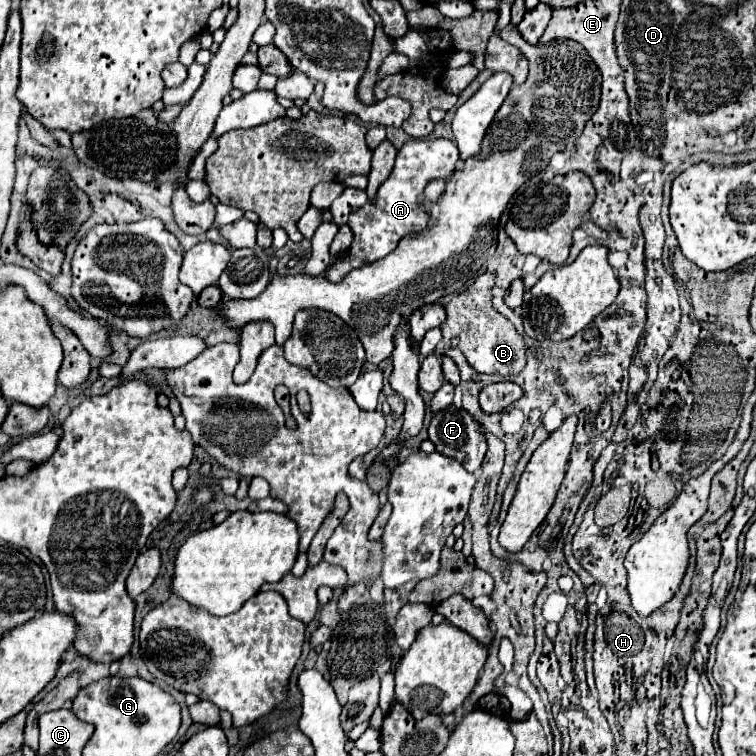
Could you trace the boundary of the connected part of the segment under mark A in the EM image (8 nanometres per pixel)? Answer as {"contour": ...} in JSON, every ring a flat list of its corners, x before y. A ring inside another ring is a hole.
{"contour":[[430,138,430,140,408,140,400,148,396,156,393,170,380,184,376,200,366,202,362,208,350,212,348,226,354,234,352,244,348,248,348,254,344,258,336,258,326,268,326,278,330,282,340,282,348,272,354,268,362,268,364,264,374,262,376,258,386,256,404,236,412,232,424,230,428,226,430,216,427,213,427,206,424,205,424,184,436,178,450,178,458,162,458,148,448,138]]}

